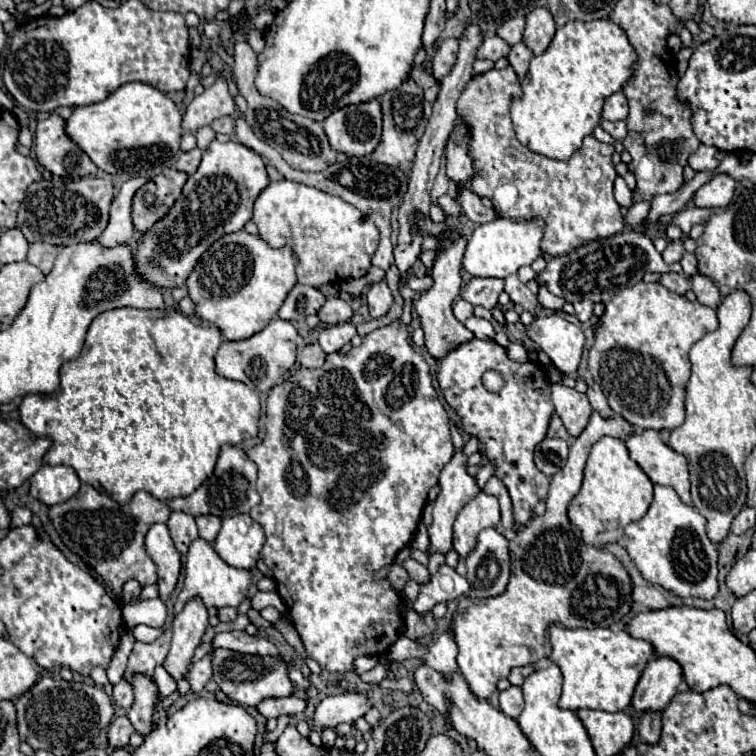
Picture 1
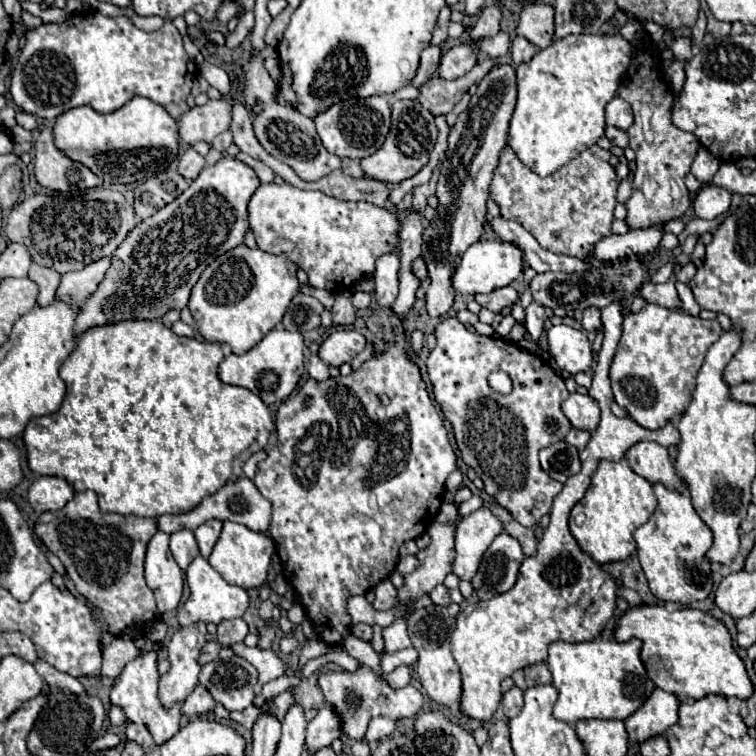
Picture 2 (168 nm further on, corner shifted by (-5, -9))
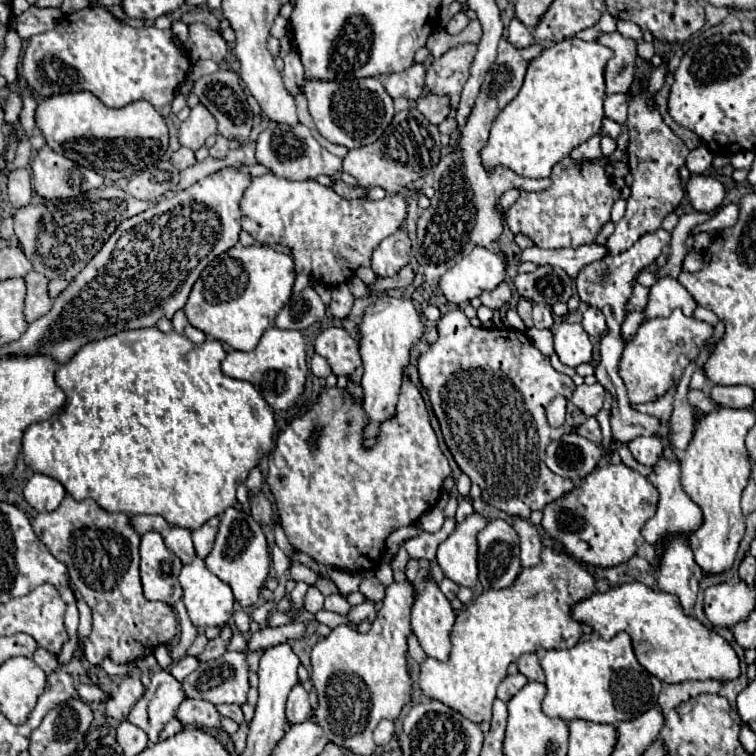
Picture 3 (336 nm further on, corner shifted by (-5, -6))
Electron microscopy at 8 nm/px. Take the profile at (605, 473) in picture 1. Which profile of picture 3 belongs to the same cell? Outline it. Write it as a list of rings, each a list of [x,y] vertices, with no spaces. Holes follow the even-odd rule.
[[[614,460],[604,466],[598,466],[568,496],[558,498],[556,502],[550,502],[544,508],[542,528],[550,538],[562,544],[562,548],[576,560],[584,564],[600,566],[600,568],[612,568],[630,560],[636,554],[636,548],[644,544],[642,526],[646,524],[646,520],[652,518],[652,514],[656,514],[656,504],[658,504],[658,490],[642,474]]]

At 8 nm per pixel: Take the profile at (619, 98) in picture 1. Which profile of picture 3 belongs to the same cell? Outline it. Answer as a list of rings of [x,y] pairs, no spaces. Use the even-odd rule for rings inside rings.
[[[626,94],[606,96],[604,114],[606,114],[606,118],[610,118],[614,122],[624,124],[626,122],[626,114],[628,114],[628,98],[626,98]]]

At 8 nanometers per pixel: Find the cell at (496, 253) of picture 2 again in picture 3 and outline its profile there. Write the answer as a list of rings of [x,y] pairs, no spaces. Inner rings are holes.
[[[478,246],[440,278],[438,290],[448,302],[464,304],[486,290],[494,290],[504,280],[504,274],[504,258],[488,248]]]

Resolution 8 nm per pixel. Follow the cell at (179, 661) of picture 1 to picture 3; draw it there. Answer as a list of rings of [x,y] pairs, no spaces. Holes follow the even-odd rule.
[[[156,672],[152,674],[150,686],[146,688],[144,696],[130,710],[128,720],[148,734],[150,744],[156,744],[160,730],[176,716],[182,700],[182,684],[172,678],[170,672]]]

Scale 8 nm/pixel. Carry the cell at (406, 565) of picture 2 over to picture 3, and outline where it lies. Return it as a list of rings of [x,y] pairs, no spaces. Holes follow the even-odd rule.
[[[446,518],[444,526],[442,526],[438,532],[432,532],[432,534],[422,532],[420,536],[406,540],[406,542],[404,542],[404,548],[408,550],[408,554],[410,554],[412,558],[426,558],[426,560],[434,560],[438,544],[440,544],[440,542],[444,542],[444,538],[448,538],[448,534],[454,530],[454,526],[456,526],[456,522],[454,522],[454,520],[450,520],[450,518]]]

